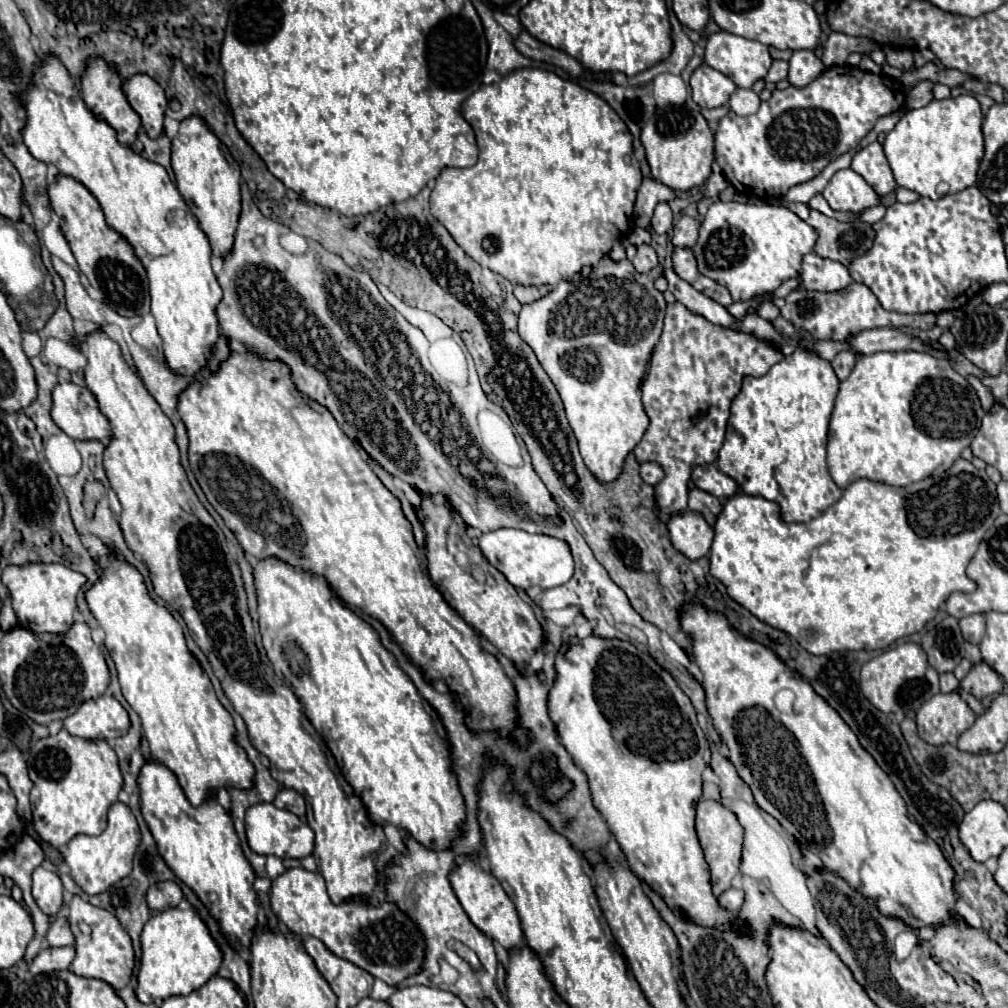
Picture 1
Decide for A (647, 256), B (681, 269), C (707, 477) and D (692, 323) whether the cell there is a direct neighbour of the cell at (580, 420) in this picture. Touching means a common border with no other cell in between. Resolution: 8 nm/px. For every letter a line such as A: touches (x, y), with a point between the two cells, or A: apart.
A: touches (636, 270)
B: apart
C: apart
D: touches (643, 379)

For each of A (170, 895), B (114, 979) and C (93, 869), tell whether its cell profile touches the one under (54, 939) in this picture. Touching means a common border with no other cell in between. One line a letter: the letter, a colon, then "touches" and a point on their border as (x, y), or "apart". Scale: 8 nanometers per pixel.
A: apart
B: touches (70, 930)
C: apart

